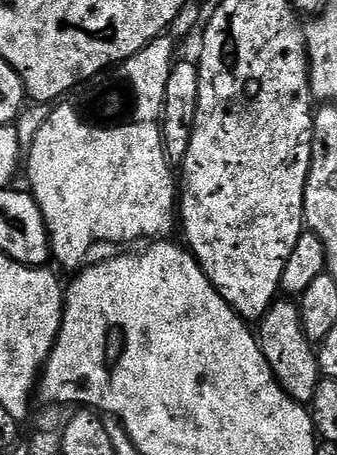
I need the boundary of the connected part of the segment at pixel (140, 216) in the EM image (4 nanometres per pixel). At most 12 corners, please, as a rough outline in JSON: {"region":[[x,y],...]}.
{"region":[[175,40],[121,65],[139,124],[52,107],[25,156],[54,263],[167,238]]}

